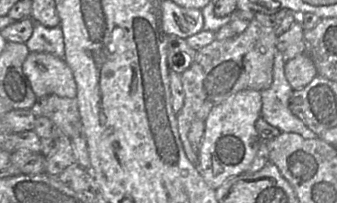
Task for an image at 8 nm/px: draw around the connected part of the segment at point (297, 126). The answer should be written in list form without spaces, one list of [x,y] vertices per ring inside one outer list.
[[[276,50],[273,63],[273,80],[267,89],[261,91],[261,118],[282,132],[293,132],[305,139],[318,137],[289,108],[293,88],[284,74],[285,61]]]

